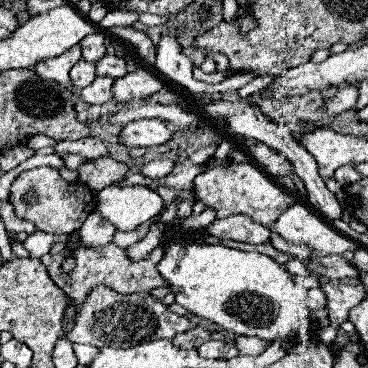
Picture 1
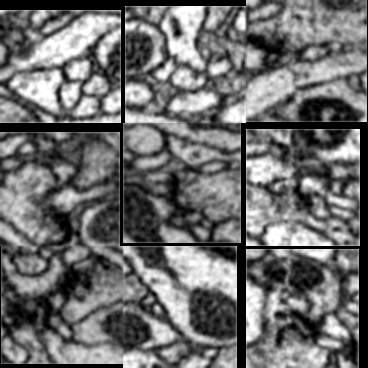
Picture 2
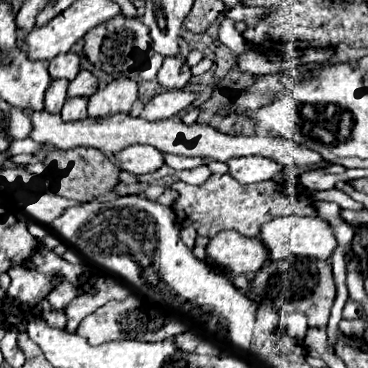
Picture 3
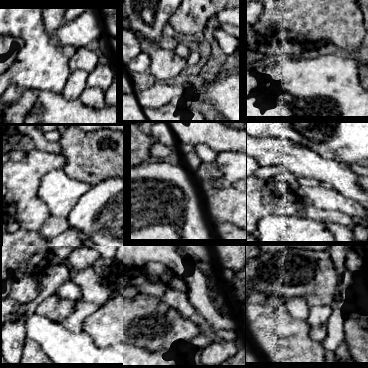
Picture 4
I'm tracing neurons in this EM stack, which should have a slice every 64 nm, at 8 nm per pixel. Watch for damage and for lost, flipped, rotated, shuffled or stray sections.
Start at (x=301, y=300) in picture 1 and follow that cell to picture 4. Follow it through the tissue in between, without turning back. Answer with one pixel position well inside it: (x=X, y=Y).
(x=161, y=210)

